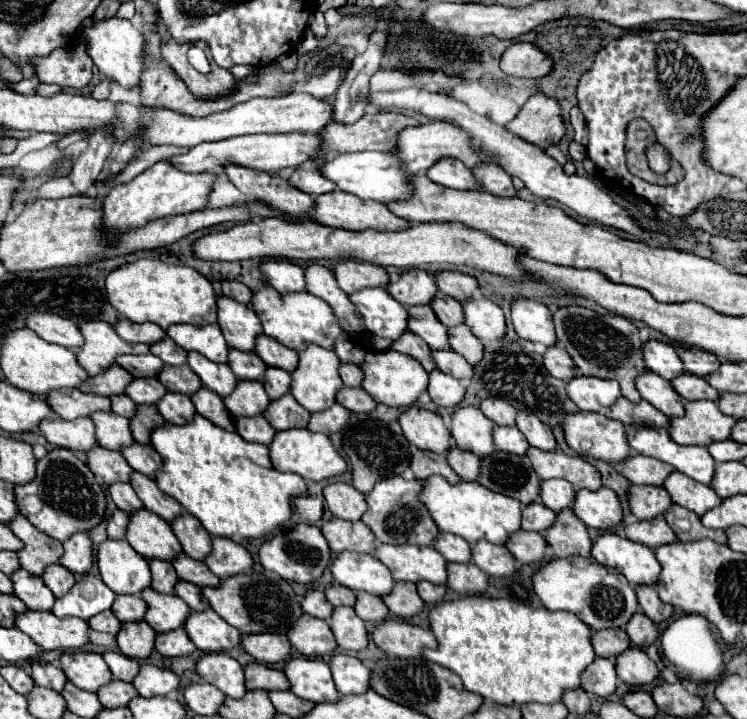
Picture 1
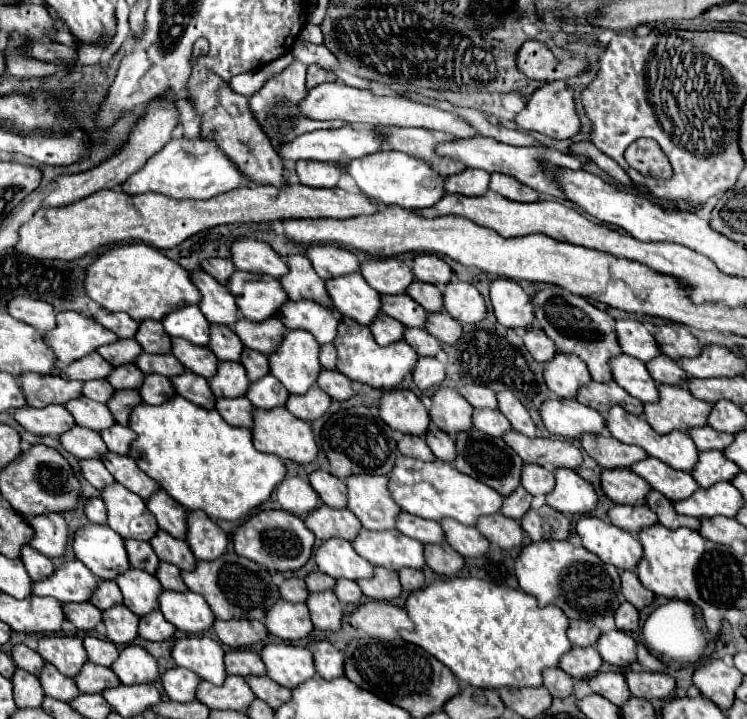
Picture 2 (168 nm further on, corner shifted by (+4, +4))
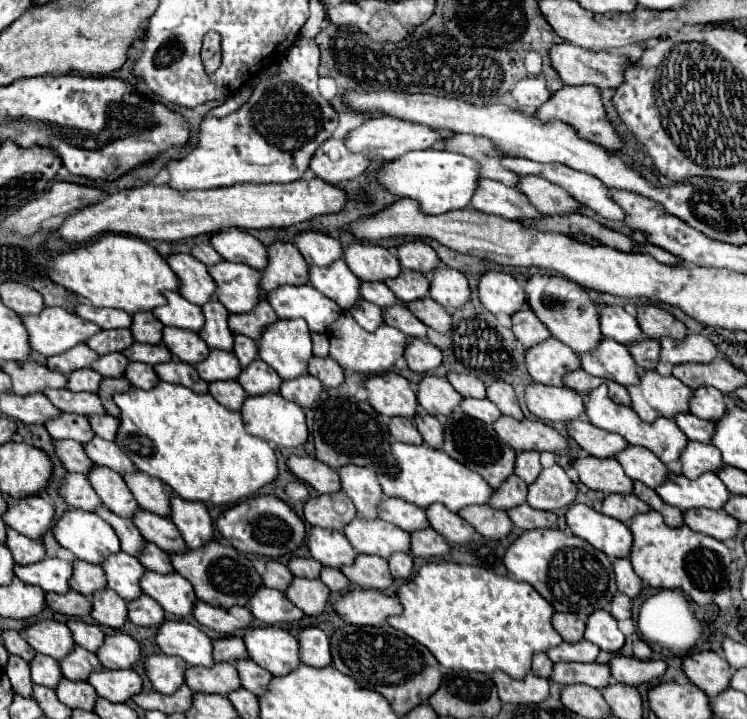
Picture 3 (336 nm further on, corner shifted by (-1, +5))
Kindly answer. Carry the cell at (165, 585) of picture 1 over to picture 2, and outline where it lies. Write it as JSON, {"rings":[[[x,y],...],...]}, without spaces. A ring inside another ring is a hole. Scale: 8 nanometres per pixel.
{"rings":[[[128,539],[126,541],[126,551],[128,551],[128,559],[130,559],[130,563],[132,563],[134,569],[142,569],[142,571],[146,571],[150,575],[156,573],[160,561],[154,555],[154,549],[150,547],[150,543]]]}

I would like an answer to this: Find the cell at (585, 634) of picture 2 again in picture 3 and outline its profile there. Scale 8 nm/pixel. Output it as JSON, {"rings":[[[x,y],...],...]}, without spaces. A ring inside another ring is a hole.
{"rings":[[[555,612],[551,618],[553,628],[561,634],[563,640],[567,642],[579,642],[585,632],[585,622],[579,620],[575,614],[559,614]]]}

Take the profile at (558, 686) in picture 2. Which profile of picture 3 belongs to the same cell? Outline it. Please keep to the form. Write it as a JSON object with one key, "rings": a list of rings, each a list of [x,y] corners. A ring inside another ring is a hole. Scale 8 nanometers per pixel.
{"rings":[[[535,654],[533,664],[531,664],[531,670],[535,674],[539,674],[541,678],[549,678],[549,674],[553,670],[553,662],[547,658],[547,654]]]}

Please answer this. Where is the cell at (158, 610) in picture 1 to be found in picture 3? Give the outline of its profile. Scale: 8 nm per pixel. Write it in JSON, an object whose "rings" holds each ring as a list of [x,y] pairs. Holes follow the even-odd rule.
{"rings":[[[113,554],[113,558],[107,558],[103,562],[103,570],[107,576],[107,586],[115,590],[123,600],[135,600],[141,596],[139,578],[143,576],[145,568],[137,558],[131,558],[129,554]]]}

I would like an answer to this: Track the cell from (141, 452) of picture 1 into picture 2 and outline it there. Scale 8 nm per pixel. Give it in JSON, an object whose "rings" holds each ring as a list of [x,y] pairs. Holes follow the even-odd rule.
{"rings":[[[118,423],[114,427],[102,431],[100,435],[102,435],[104,443],[108,445],[108,449],[118,455],[128,455],[130,443],[134,443],[134,439],[136,439],[136,435],[134,435],[134,431],[130,431],[130,427],[122,427]]]}

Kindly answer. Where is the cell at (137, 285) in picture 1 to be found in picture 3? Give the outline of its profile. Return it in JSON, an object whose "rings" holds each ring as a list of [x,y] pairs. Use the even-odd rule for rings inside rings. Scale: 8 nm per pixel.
{"rings":[[[105,234],[93,242],[79,244],[69,252],[51,256],[47,262],[47,274],[55,284],[83,296],[93,306],[117,308],[127,314],[151,312],[153,308],[163,306],[167,300],[161,292],[177,290],[179,284],[175,272],[157,250],[135,236],[123,234]]]}

